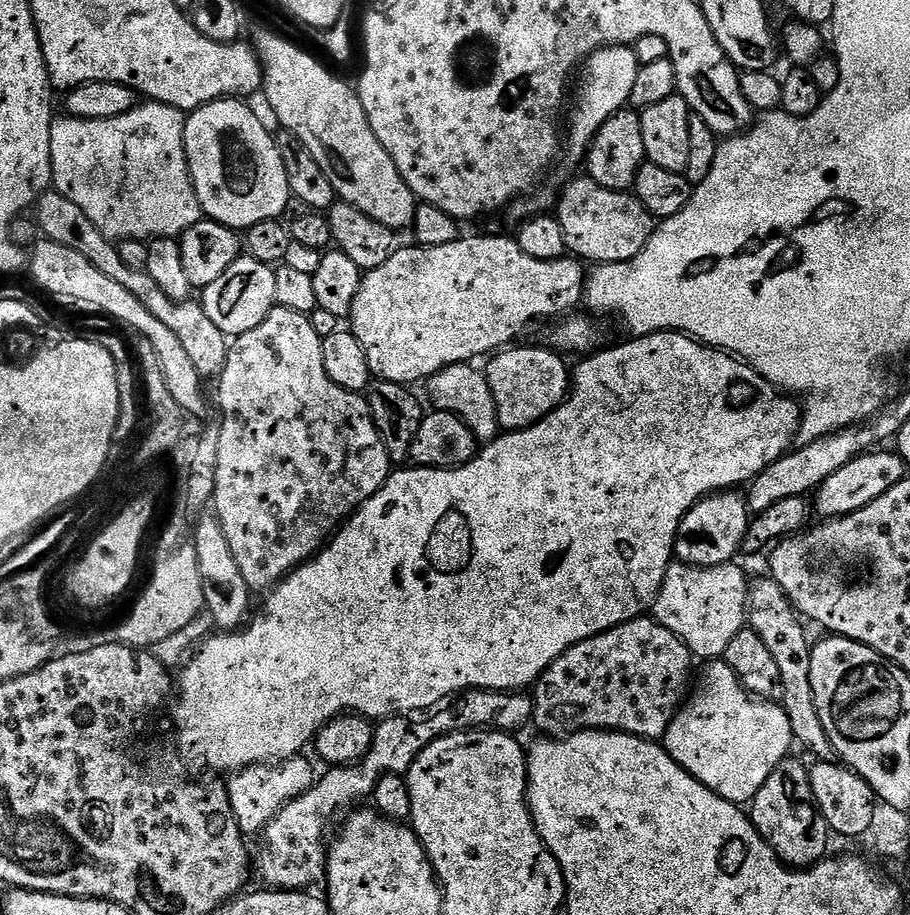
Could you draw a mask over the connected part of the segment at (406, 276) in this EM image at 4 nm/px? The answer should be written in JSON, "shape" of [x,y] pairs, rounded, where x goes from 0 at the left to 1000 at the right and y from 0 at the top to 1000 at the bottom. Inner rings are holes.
{"shape":[[[507,257],[504,262],[490,264],[490,269],[473,269],[464,271],[452,269],[453,271],[436,270],[420,291],[411,295],[400,297],[396,303],[393,321],[389,321],[389,334],[385,342],[386,363],[393,369],[398,383],[402,383],[402,396],[407,400],[410,412],[414,415],[433,417],[445,422],[457,422],[457,419],[474,415],[477,409],[481,409],[487,402],[495,401],[496,398],[513,398],[522,395],[522,389],[535,390],[546,383],[553,383],[567,372],[588,350],[598,350],[601,345],[619,346],[625,342],[633,331],[638,331],[642,322],[642,307],[644,305],[644,293],[636,283],[621,282],[618,284],[592,284],[582,282],[582,278],[576,277],[569,269],[569,264],[562,258],[514,258]]]}

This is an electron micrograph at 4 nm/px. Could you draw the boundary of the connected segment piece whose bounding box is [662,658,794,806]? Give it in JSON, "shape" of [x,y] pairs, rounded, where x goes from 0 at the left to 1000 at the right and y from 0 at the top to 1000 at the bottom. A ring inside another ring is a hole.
{"shape":[[[787,719],[773,727],[774,736],[764,744],[754,768],[743,779],[729,807],[730,817],[738,825],[741,833],[749,837],[767,855],[785,863],[810,881],[821,880],[837,863],[842,850],[864,830],[873,816],[868,785],[856,768],[837,765],[819,754],[807,737],[804,729]]]}

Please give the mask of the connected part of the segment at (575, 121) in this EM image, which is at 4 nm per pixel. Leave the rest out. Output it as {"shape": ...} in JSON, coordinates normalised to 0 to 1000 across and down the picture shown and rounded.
{"shape":[[[665,50],[651,58],[636,80],[637,93],[633,96],[633,119],[622,131],[622,170],[641,176],[662,133],[690,114],[692,98],[697,98],[697,85],[701,85],[704,70],[693,50]]]}

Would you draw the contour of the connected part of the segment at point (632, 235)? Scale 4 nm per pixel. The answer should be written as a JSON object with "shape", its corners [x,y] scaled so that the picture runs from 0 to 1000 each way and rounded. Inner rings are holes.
{"shape":[[[637,190],[634,197],[629,197],[615,210],[615,220],[609,228],[611,242],[618,247],[618,257],[622,259],[624,275],[638,285],[656,289],[674,289],[688,286],[697,282],[710,269],[719,252],[719,237],[705,225],[705,221],[693,209],[676,210],[657,203],[644,190]]]}

